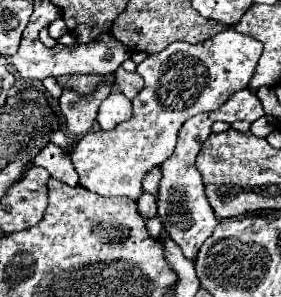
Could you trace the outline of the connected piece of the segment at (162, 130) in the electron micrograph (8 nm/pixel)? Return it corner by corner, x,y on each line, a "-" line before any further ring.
228,28
210,40
198,42
198,44
186,44
186,42
172,42
166,50
148,56
142,64
138,64
138,74
144,78
142,92
132,100
134,114
128,122
122,122
116,126
116,130
96,130
88,132
82,140
76,144
76,154
72,150
72,164
76,166
76,172
80,176
80,186
84,186
90,192
96,192
100,196
128,196
132,200
138,200
144,194
142,180
152,170
162,166
166,162
176,146
176,136
180,126
200,112
212,112
220,108
230,94
242,90
248,86
254,68
258,64
258,58
262,54
262,42
258,42
252,36
238,34
234,28

